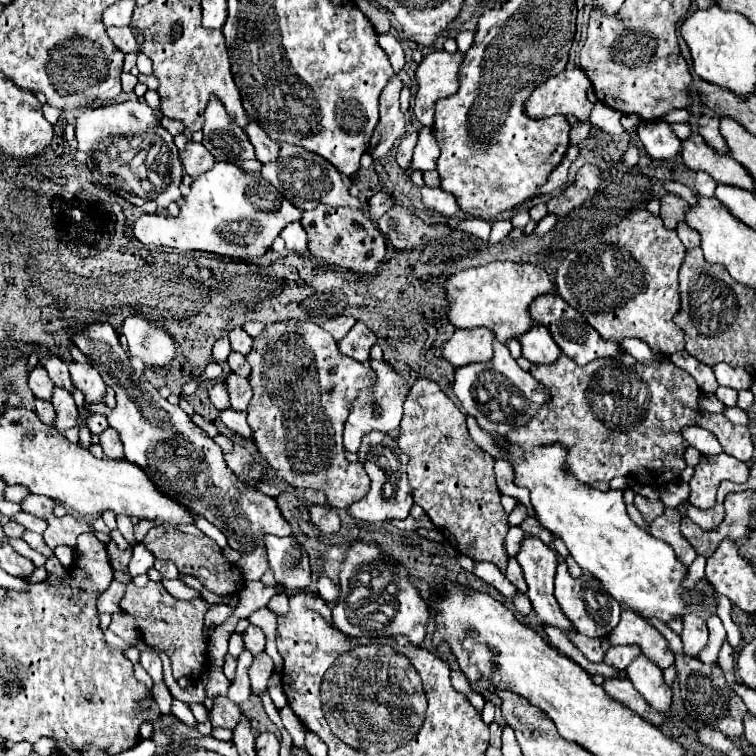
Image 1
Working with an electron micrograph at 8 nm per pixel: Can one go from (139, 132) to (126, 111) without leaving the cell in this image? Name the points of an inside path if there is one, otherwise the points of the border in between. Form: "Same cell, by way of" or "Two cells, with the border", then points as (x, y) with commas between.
Same cell, by way of (129, 121)

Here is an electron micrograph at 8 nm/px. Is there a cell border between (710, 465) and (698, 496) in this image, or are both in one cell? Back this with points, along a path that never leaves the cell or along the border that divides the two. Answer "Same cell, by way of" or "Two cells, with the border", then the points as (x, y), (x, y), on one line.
Same cell, by way of (702, 480)

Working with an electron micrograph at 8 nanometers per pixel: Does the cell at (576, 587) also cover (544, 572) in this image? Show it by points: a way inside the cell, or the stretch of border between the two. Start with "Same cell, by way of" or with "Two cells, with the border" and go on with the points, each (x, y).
Two cells, with the border (557, 568), (554, 581), (555, 600), (558, 602), (558, 607), (561, 607), (562, 615), (565, 615), (566, 619), (570, 620), (574, 631)

